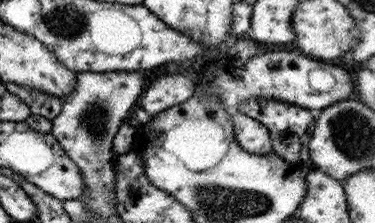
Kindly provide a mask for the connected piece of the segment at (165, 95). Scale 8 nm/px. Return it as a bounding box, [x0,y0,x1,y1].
[136,76,195,115]

